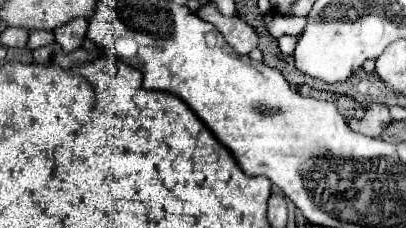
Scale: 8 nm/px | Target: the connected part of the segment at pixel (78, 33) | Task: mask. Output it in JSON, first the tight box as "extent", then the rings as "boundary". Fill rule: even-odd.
{"extent":[54,18,88,52],"boundary":[[[74,18],[54,30],[54,40],[62,46],[64,52],[72,52],[72,50],[80,48],[80,44],[86,36],[86,26],[88,26],[86,18]]]}

